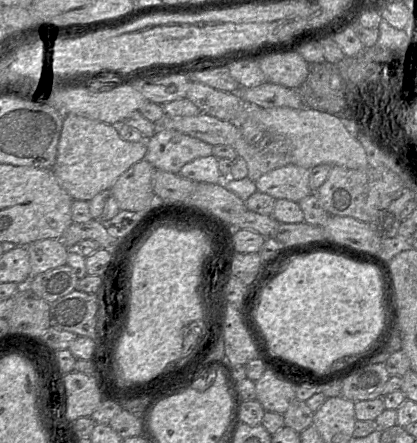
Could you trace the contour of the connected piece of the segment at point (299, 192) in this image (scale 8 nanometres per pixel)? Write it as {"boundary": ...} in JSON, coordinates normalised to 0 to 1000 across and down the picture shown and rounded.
{"boundary":[[[688,370],[655,381],[612,409],[614,427],[659,449],[717,456],[748,436],[741,420],[741,381]]]}

